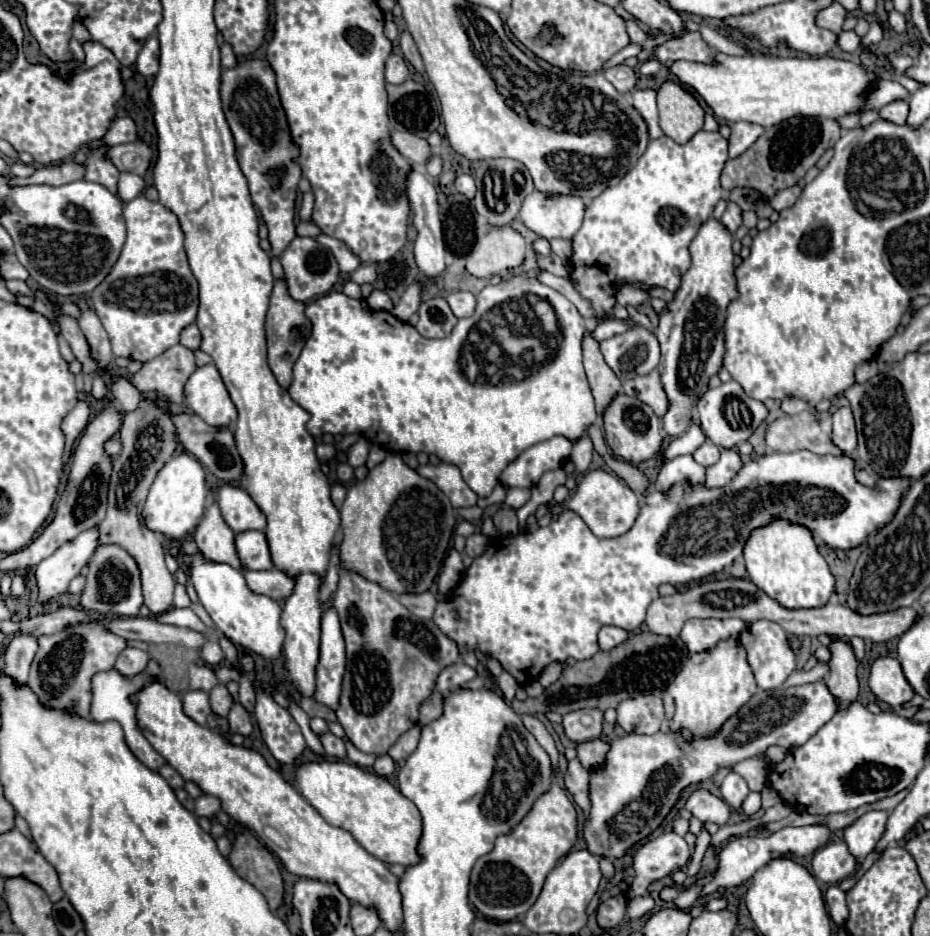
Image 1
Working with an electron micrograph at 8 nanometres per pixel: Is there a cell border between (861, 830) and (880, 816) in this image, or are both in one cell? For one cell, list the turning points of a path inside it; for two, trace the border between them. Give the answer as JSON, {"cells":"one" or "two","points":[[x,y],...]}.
{"cells":"one","points":[[870,819]]}

